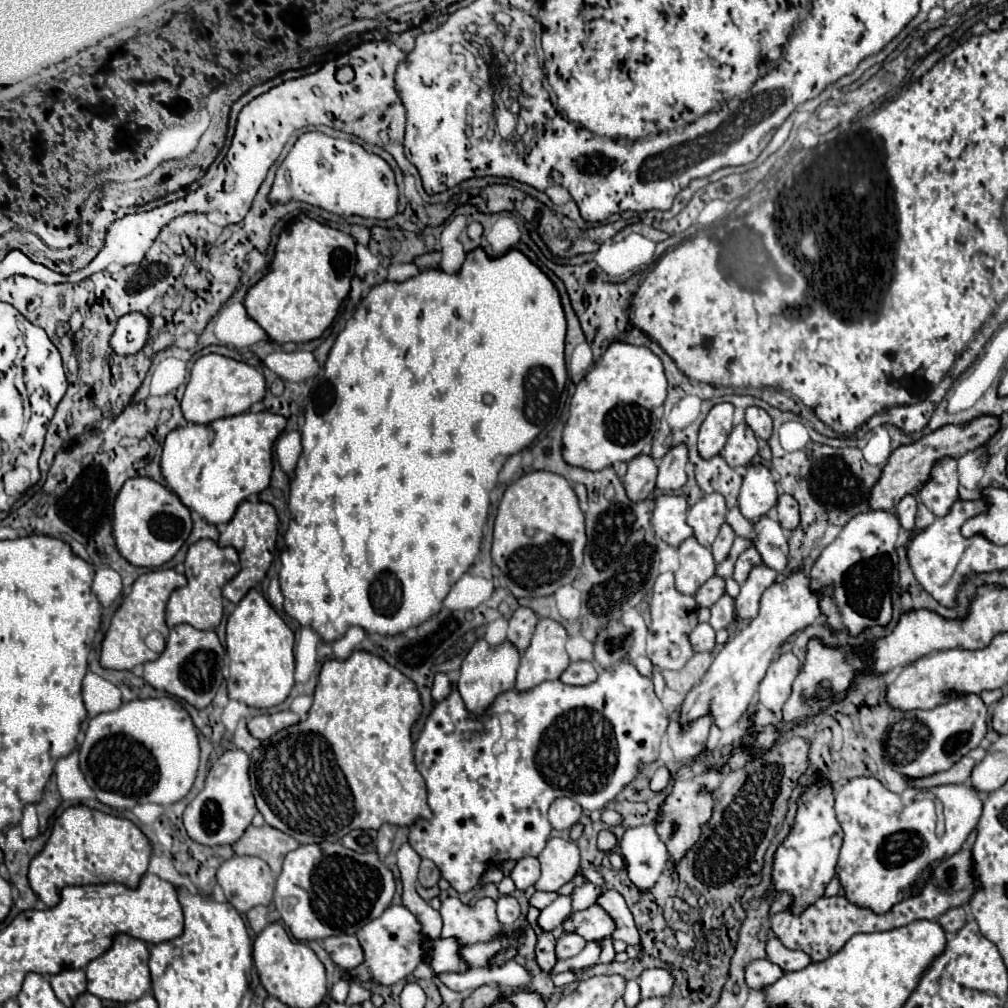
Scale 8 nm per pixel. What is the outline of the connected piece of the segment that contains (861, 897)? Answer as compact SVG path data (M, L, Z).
M854 778L850 782L846 782L838 792L836 792L836 816L838 816L838 822L844 830L844 842L842 842L842 848L840 848L840 856L838 856L838 866L836 866L836 874L840 878L840 884L842 888L846 890L846 898L858 906L866 906L870 910L874 910L876 914L882 914L886 910L890 910L890 906L898 904L902 898L906 898L916 882L916 878L920 876L922 870L926 870L930 864L934 864L938 858L950 858L952 854L956 854L964 840L968 838L968 834L976 828L978 820L980 820L980 814L982 814L982 798L980 798L980 792L970 786L970 784L948 784L948 786L934 786L934 788L908 788L904 790L902 794L894 794L890 790L886 790L876 778Z

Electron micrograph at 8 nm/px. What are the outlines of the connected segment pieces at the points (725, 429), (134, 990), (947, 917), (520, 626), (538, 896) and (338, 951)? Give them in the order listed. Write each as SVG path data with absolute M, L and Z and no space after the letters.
M728 402L716 404L708 412L698 434L698 454L704 460L722 452L728 440L728 434L732 430L732 416L734 416L734 406Z
M118 934L114 938L114 944L110 950L106 950L102 956L92 960L86 966L86 978L88 978L88 992L102 998L102 1000L114 1000L114 1002L134 1002L150 992L150 970L148 970L148 944L142 940L136 940L128 934Z
M950 908L938 922L946 932L958 932L966 924L966 912L964 908Z
M518 608L508 622L508 642L518 650L524 652L530 646L532 632L536 628L536 614L530 608Z
M534 892L530 898L530 904L536 906L538 910L544 910L548 904L552 904L558 898L558 892Z
M340 934L334 938L326 938L324 944L326 944L326 950L332 952L334 964L340 968L352 970L364 962L364 952L362 952L356 936Z

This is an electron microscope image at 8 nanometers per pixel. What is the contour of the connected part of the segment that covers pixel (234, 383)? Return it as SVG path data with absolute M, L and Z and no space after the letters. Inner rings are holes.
M220 354L200 356L190 372L190 382L182 398L182 414L188 422L210 424L218 418L238 416L250 410L252 404L260 402L266 394L266 380L260 370L246 362L238 362Z

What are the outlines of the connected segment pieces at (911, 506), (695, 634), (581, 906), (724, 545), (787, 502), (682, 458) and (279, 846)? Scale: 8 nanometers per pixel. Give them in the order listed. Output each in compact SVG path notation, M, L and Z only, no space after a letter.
M914 496L902 498L894 512L896 512L896 516L898 516L898 522L900 522L902 530L912 532L912 530L914 530L914 514L916 514L916 498L914 498Z
M698 624L690 634L690 644L694 652L712 652L716 648L714 628L710 624Z
M588 882L588 884L584 884L572 892L572 908L574 910L586 910L600 898L600 894L602 894L602 888Z
M724 524L724 526L722 526L722 530L720 530L720 534L718 534L718 538L716 538L716 542L712 544L712 554L714 554L716 564L720 564L720 562L728 556L728 552L730 552L730 546L732 546L734 538L736 538L734 530L732 530L728 524Z
M780 494L778 504L776 504L776 512L778 512L778 522L784 530L792 532L800 524L798 502L790 494Z
M674 446L666 452L662 460L658 460L658 480L656 486L660 490L678 490L686 484L686 464L688 464L688 454L686 446Z
M266 824L262 828L250 826L246 830L246 834L232 848L238 856L262 858L272 868L274 874L280 874L284 856L298 846L300 844L292 836L288 836L288 834Z

